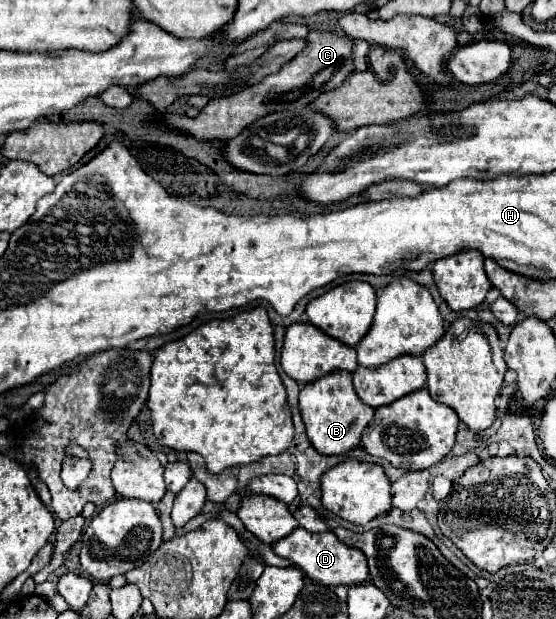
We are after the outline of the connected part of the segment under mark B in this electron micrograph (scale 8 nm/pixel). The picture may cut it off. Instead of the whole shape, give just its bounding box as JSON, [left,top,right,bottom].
[300,370,374,454]

